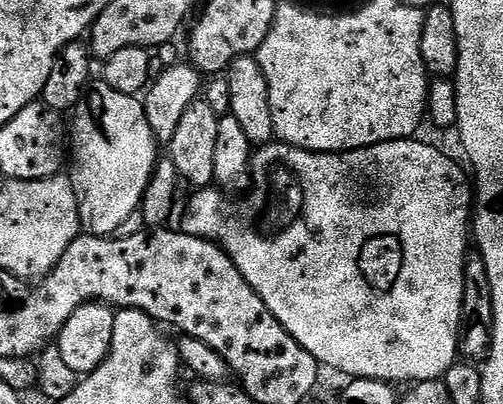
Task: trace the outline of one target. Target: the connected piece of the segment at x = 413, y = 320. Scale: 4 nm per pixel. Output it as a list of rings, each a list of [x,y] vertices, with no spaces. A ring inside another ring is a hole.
[[[407,139],[407,140],[404,140],[404,141],[385,141],[385,142],[384,142],[384,143],[380,143],[380,144],[379,144],[379,145],[369,145],[369,147],[368,147],[368,148],[367,148],[367,149],[352,149],[352,150],[350,150],[350,152],[348,152],[348,153],[313,153],[313,152],[312,152],[312,151],[308,151],[308,150],[307,150],[307,149],[301,149],[301,148],[300,148],[300,147],[292,147],[292,146],[291,146],[291,145],[284,145],[284,144],[281,144],[281,143],[271,143],[271,144],[268,144],[268,145],[263,145],[263,146],[261,146],[261,148],[259,148],[259,149],[258,149],[258,150],[257,150],[257,152],[255,152],[255,153],[254,153],[254,154],[253,154],[253,156],[251,156],[251,158],[250,158],[250,168],[249,168],[249,170],[248,170],[248,178],[249,178],[249,177],[250,177],[250,181],[251,181],[251,183],[252,183],[252,184],[254,184],[254,194],[252,194],[252,195],[251,195],[251,197],[250,197],[250,206],[246,206],[246,205],[237,205],[237,203],[236,203],[236,202],[234,202],[234,201],[229,201],[229,199],[228,199],[228,198],[226,198],[226,197],[225,197],[225,195],[224,195],[224,194],[222,194],[222,193],[221,193],[221,191],[220,191],[220,190],[218,190],[218,189],[221,189],[221,188],[218,188],[218,187],[207,187],[207,188],[204,188],[204,189],[199,189],[199,190],[197,190],[197,192],[195,192],[195,193],[194,193],[194,194],[193,194],[193,195],[194,195],[194,196],[195,196],[195,197],[194,197],[194,198],[192,198],[192,199],[191,199],[191,201],[190,201],[190,206],[188,206],[188,207],[187,207],[187,209],[186,209],[186,225],[184,225],[184,229],[185,229],[185,232],[188,232],[188,233],[190,233],[190,234],[192,234],[192,236],[193,236],[193,237],[203,237],[203,238],[204,238],[204,239],[205,239],[205,240],[206,240],[206,241],[213,241],[213,242],[215,242],[215,243],[218,243],[218,242],[220,242],[220,244],[221,244],[221,246],[222,246],[222,248],[223,248],[223,249],[225,249],[225,251],[226,251],[226,253],[227,253],[227,255],[229,255],[229,257],[230,257],[230,258],[231,258],[231,259],[232,259],[232,263],[236,263],[236,267],[237,267],[237,268],[238,268],[238,270],[239,270],[239,271],[240,271],[240,275],[244,275],[244,279],[245,279],[245,280],[246,280],[246,282],[248,282],[248,283],[249,283],[249,284],[250,284],[250,285],[251,285],[251,286],[252,286],[252,287],[253,287],[253,288],[254,288],[254,290],[255,290],[255,291],[256,291],[256,295],[260,295],[260,299],[264,299],[264,303],[265,303],[265,304],[266,304],[266,306],[267,306],[267,307],[268,307],[268,311],[272,311],[272,315],[273,315],[273,316],[274,316],[274,317],[275,317],[275,318],[276,318],[276,320],[278,320],[278,322],[279,322],[279,323],[281,323],[281,325],[283,325],[283,327],[285,327],[285,329],[286,329],[286,330],[287,330],[287,331],[288,331],[288,335],[292,335],[292,339],[296,339],[296,343],[300,343],[300,347],[304,347],[304,351],[308,351],[308,355],[312,355],[312,356],[313,356],[313,357],[315,357],[315,358],[316,358],[316,360],[318,360],[318,364],[319,364],[319,366],[322,366],[322,367],[325,367],[325,368],[326,368],[326,365],[327,365],[327,367],[328,367],[328,368],[330,368],[330,369],[335,369],[335,371],[336,371],[336,372],[338,372],[338,373],[347,373],[347,374],[346,374],[346,375],[345,375],[345,376],[346,376],[346,377],[347,377],[347,378],[350,378],[350,379],[353,379],[353,378],[355,378],[355,377],[363,377],[363,378],[364,378],[364,379],[376,379],[376,380],[377,380],[377,381],[389,381],[389,382],[391,382],[391,383],[399,383],[399,382],[398,382],[398,381],[406,381],[406,382],[405,382],[405,383],[413,383],[413,382],[416,382],[416,381],[436,381],[436,380],[439,380],[439,379],[442,379],[442,378],[445,378],[445,375],[446,375],[446,372],[447,372],[447,371],[448,371],[448,367],[452,367],[452,366],[453,366],[453,365],[455,365],[455,363],[456,363],[456,362],[457,362],[457,361],[458,361],[458,360],[459,360],[459,357],[460,357],[460,354],[459,354],[459,352],[458,352],[458,332],[459,332],[459,331],[460,331],[460,315],[461,315],[461,314],[462,314],[462,304],[463,304],[463,303],[464,303],[464,267],[465,267],[465,266],[466,266],[466,259],[467,259],[467,256],[468,256],[468,254],[469,254],[469,253],[470,253],[470,252],[471,252],[471,249],[472,249],[472,181],[471,181],[471,178],[470,178],[470,177],[469,177],[469,176],[468,176],[468,173],[467,173],[467,170],[466,170],[466,169],[465,169],[465,168],[463,168],[463,169],[464,169],[464,170],[462,170],[462,169],[461,169],[461,167],[460,167],[460,166],[458,166],[458,165],[457,165],[457,163],[456,163],[456,162],[454,162],[454,161],[453,161],[453,159],[452,159],[452,158],[450,158],[450,157],[449,157],[449,155],[448,155],[448,154],[446,154],[446,153],[441,153],[441,151],[440,151],[440,150],[438,150],[438,149],[437,149],[437,147],[436,147],[436,146],[434,146],[434,145],[425,145],[425,143],[424,143],[424,142],[422,142],[422,141],[418,141],[418,140],[419,140],[419,139]],[[265,213],[266,213],[266,225],[250,225],[250,224],[252,224],[252,223],[253,223],[253,221],[254,221],[254,220],[256,220],[256,219],[257,219],[257,217],[262,217],[262,216],[264,216],[264,215],[265,215]]]

